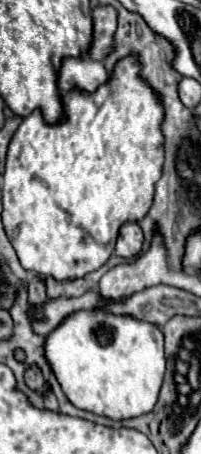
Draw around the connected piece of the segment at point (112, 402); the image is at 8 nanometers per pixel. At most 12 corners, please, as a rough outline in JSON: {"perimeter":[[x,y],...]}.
{"perimeter":[[98,309],[48,335],[68,401],[150,413],[166,359],[152,323]]}

